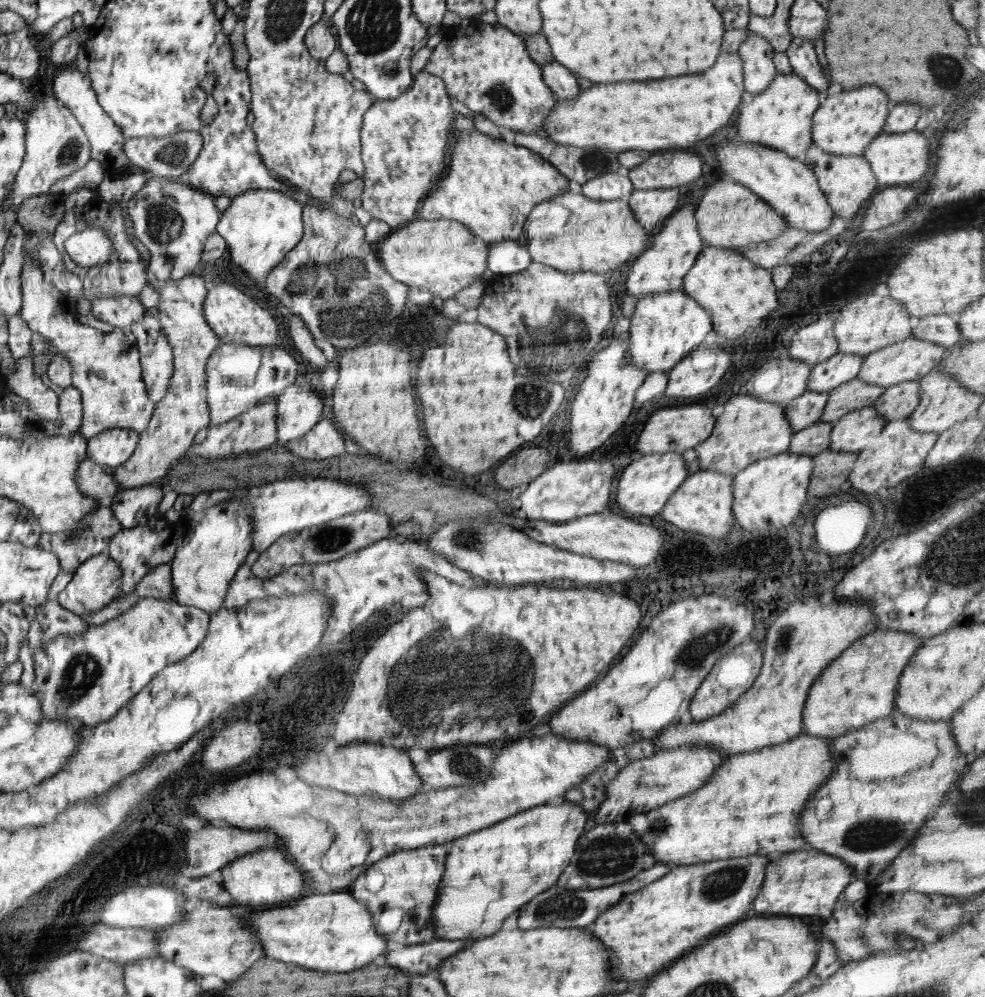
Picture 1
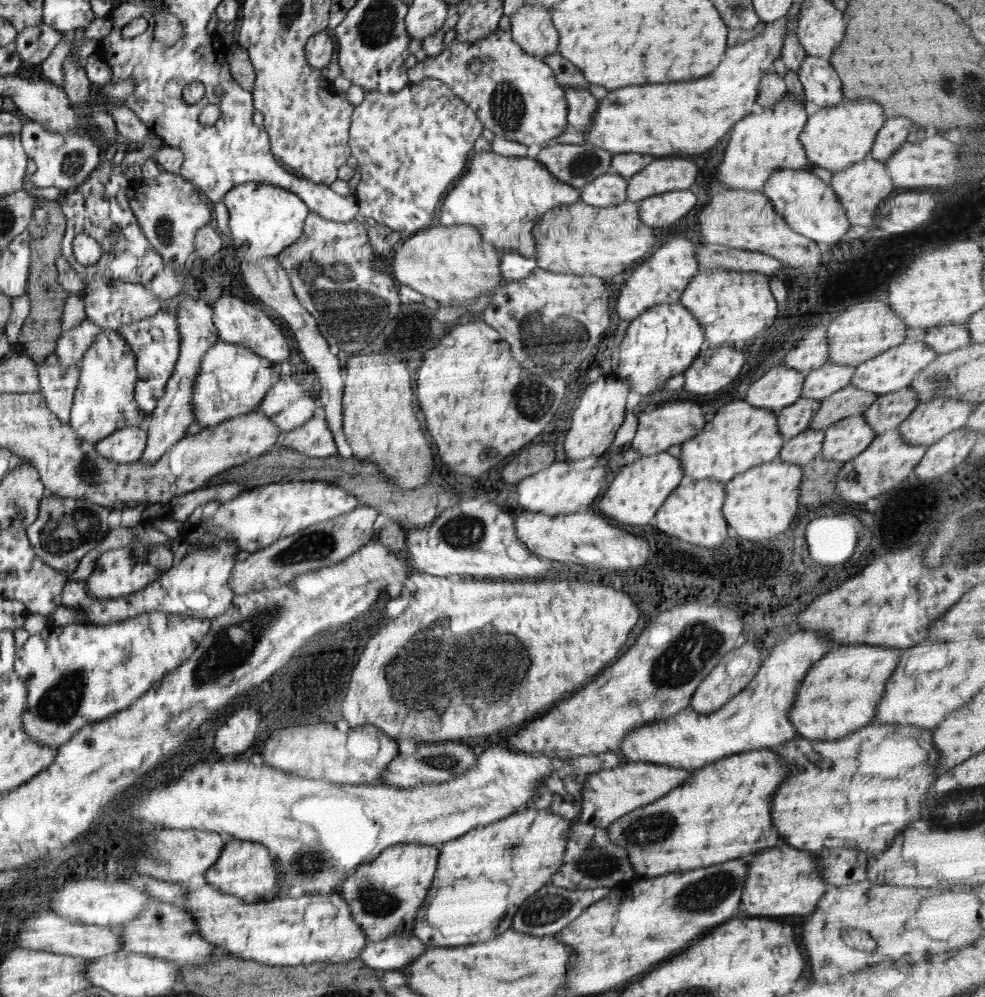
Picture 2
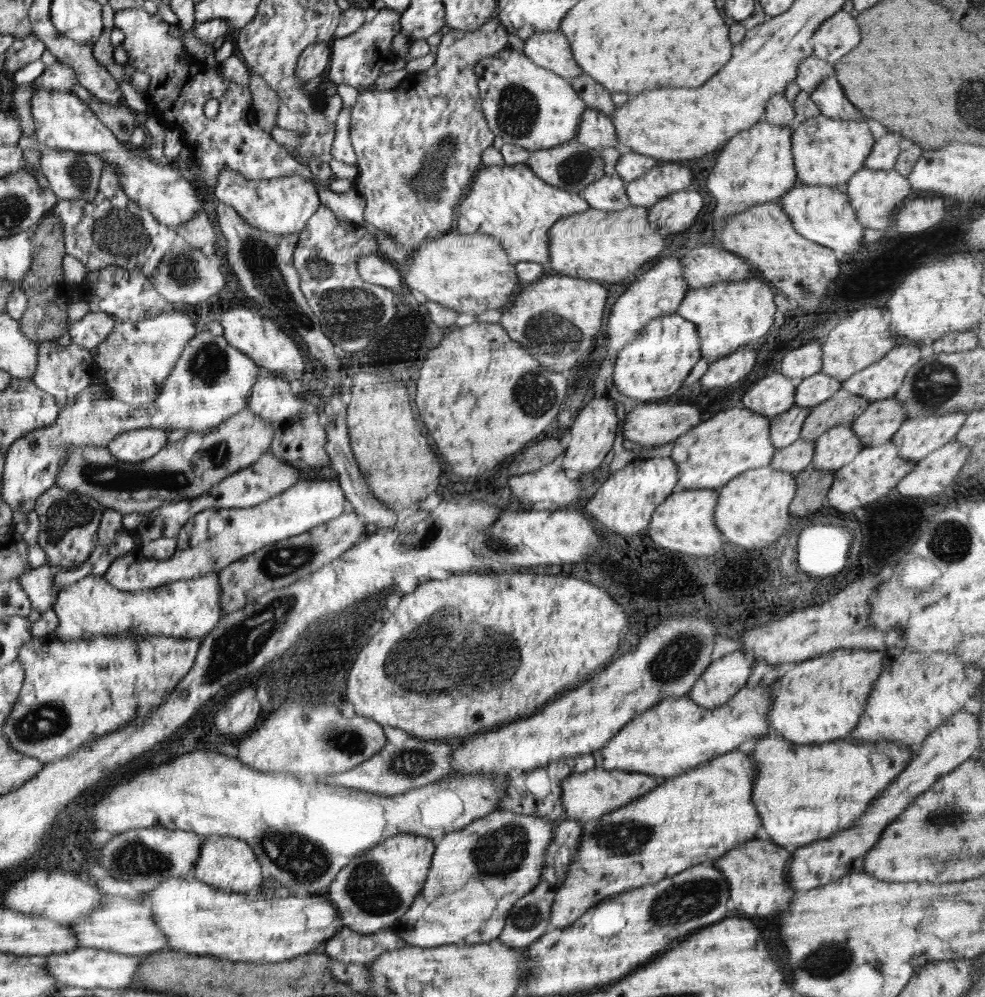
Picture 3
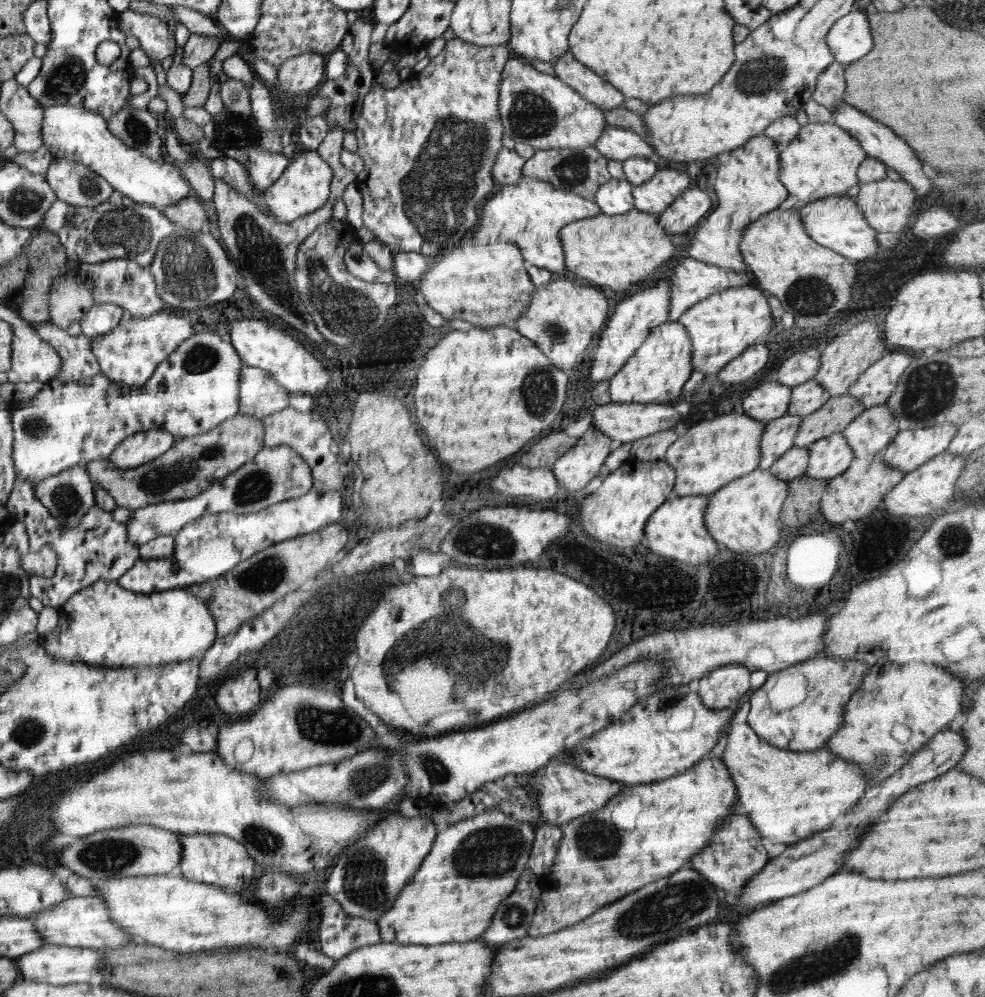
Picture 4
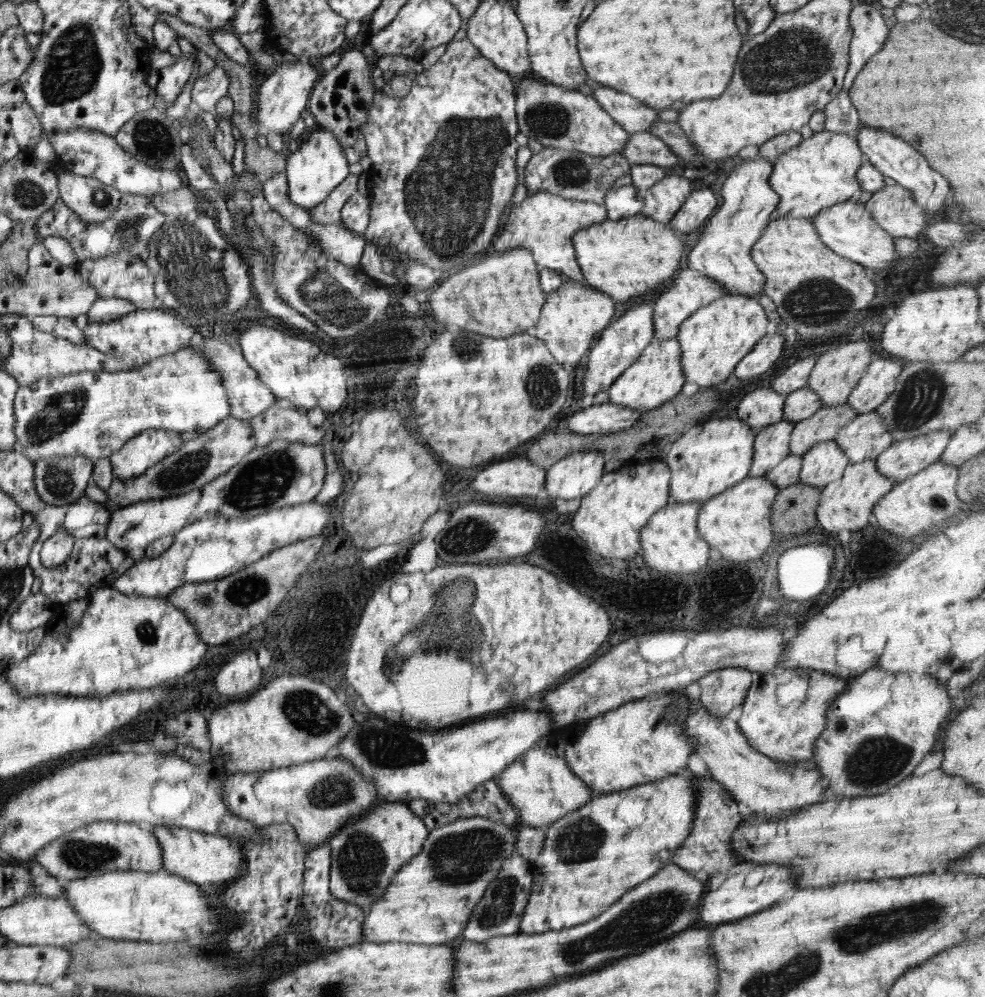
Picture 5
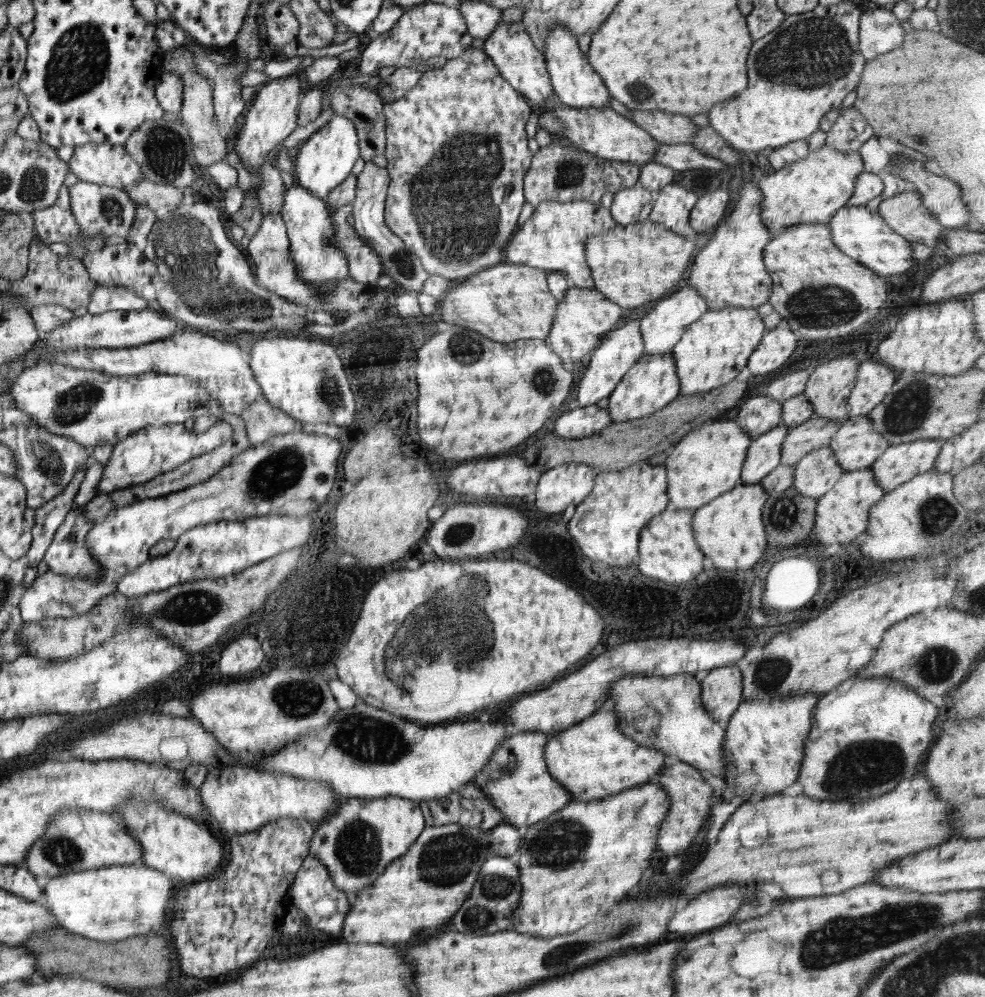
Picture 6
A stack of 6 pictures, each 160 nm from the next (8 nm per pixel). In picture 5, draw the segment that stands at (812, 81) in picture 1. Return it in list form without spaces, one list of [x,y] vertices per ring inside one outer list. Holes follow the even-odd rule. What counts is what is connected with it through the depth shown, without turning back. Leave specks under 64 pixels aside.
[[[860,122],[859,131],[855,138],[865,156],[865,161],[874,165],[884,176],[892,178],[900,186],[910,190],[914,200],[926,213],[938,218],[938,214],[944,212],[946,194],[948,194],[950,184],[928,164],[923,154],[920,154],[907,142],[902,142],[898,136],[892,136],[890,132],[884,132],[884,130],[874,130],[870,126],[866,128],[862,122]]]

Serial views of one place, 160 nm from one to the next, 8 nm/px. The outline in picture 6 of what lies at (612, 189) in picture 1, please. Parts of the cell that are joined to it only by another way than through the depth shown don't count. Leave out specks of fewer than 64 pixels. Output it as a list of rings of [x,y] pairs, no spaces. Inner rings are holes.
[[[640,184],[619,190],[613,196],[609,211],[612,218],[621,225],[633,225],[649,218],[653,207],[653,196]]]

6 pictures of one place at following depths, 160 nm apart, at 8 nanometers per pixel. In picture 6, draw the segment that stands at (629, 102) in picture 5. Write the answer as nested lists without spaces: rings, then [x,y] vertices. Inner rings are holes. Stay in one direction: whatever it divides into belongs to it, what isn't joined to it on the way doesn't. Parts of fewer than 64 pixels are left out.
[[[630,110],[634,124],[643,128],[658,143],[673,145],[690,143],[699,129],[686,115],[658,110],[654,112]]]

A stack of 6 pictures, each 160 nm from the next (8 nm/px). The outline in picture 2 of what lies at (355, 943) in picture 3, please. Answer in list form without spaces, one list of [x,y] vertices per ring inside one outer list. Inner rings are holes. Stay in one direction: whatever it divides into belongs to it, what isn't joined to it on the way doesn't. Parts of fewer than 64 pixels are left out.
[[[396,935],[374,943],[366,942],[356,959],[381,971],[400,971],[422,956],[429,947],[416,936]]]

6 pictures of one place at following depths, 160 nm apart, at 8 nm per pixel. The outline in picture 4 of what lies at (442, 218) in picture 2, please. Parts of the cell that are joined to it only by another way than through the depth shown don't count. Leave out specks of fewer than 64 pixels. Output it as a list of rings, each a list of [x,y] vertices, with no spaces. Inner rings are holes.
[[[522,174],[517,184],[501,185],[497,182],[491,195],[478,210],[479,221],[472,238],[482,243],[514,244],[522,253],[526,268],[537,266],[550,272],[565,273],[564,249],[559,237],[567,224],[601,214],[595,201],[574,193],[567,193],[550,183]]]

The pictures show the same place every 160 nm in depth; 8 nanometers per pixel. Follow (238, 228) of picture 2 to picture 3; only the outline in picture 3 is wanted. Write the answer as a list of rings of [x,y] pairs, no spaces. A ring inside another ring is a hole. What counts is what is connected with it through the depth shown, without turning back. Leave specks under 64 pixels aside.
[[[225,168],[219,172],[214,192],[219,202],[233,208],[247,224],[274,236],[306,232],[309,218],[322,205],[313,182],[299,174],[255,181],[244,178],[237,170]]]

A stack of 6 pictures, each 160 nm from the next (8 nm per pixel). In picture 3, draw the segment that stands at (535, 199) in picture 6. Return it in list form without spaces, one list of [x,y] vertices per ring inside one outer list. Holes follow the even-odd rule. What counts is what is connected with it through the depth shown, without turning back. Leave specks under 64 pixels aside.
[[[574,140],[549,149],[534,151],[531,153],[526,164],[544,182],[571,193],[582,193],[589,184],[605,175],[599,150],[591,149],[582,143],[578,144]]]

